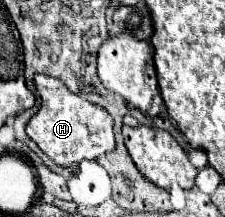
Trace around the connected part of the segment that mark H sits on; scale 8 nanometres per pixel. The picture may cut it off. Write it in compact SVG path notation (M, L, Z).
M36 74L34 86L42 98L42 104L26 124L26 134L50 160L54 160L58 166L72 166L82 160L96 160L100 154L114 148L112 116L102 106L72 94L64 82L46 74Z

